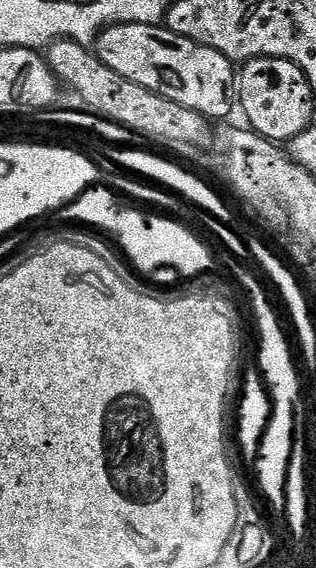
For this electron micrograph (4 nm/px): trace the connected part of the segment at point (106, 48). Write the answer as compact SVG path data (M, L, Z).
M118 24L107 26L96 37L94 52L106 68L114 68L118 76L126 76L128 82L142 84L142 88L150 88L150 92L158 92L166 96L166 100L174 100L174 104L182 104L182 108L190 108L198 112L204 119L224 118L234 110L234 99L238 94L237 67L222 52L209 46L198 44L186 36L178 36L169 30L167 25L157 24Z

